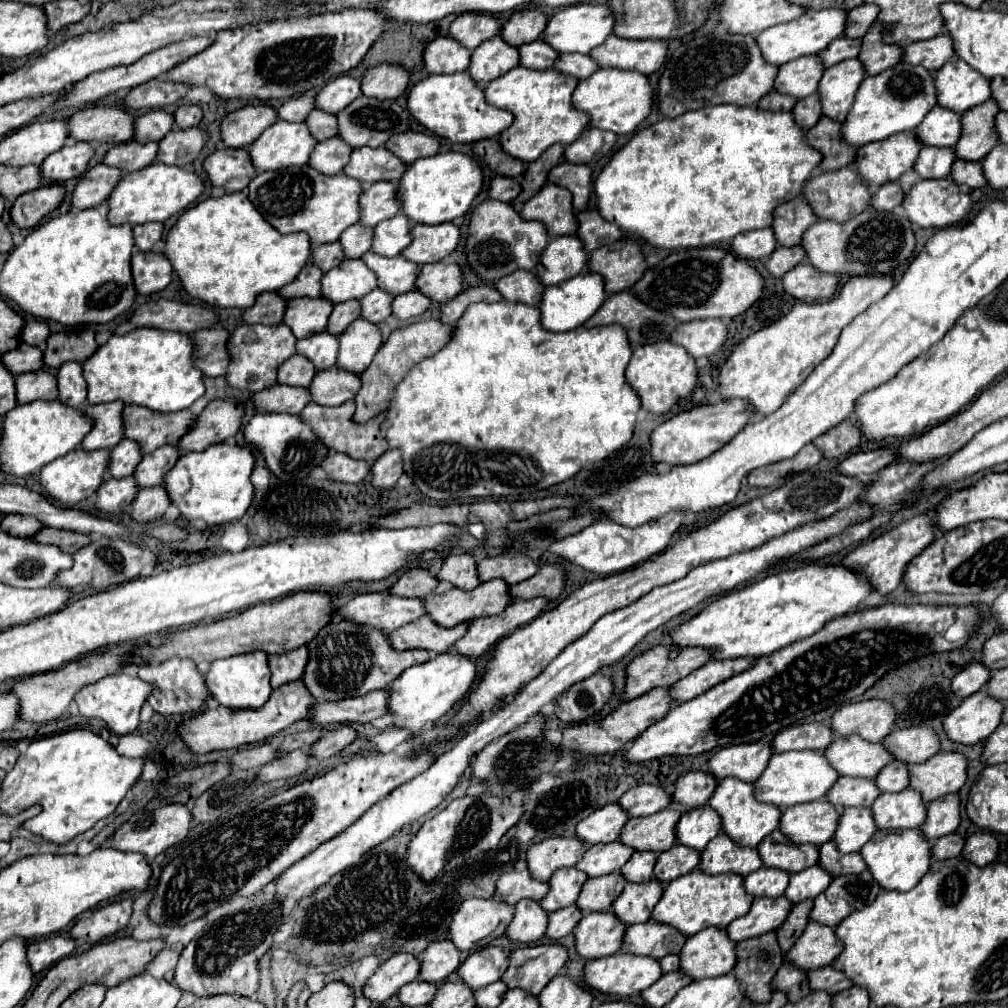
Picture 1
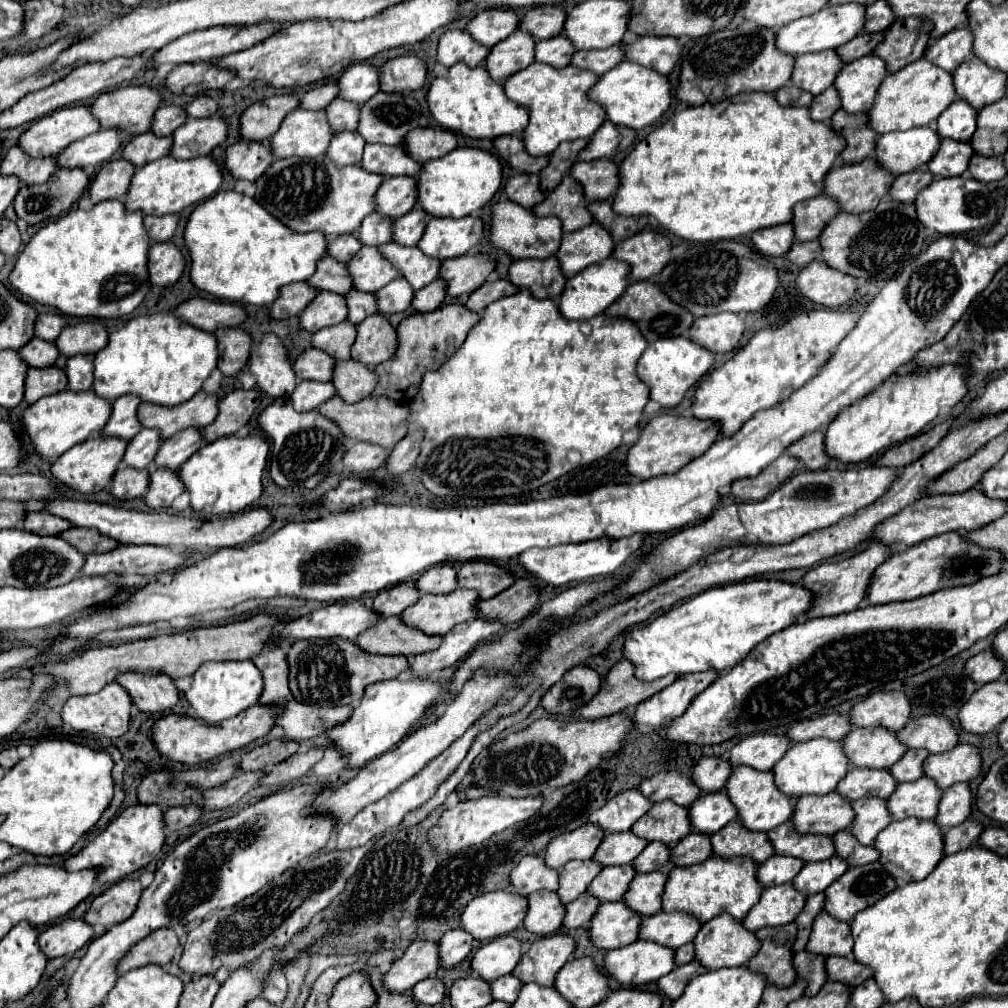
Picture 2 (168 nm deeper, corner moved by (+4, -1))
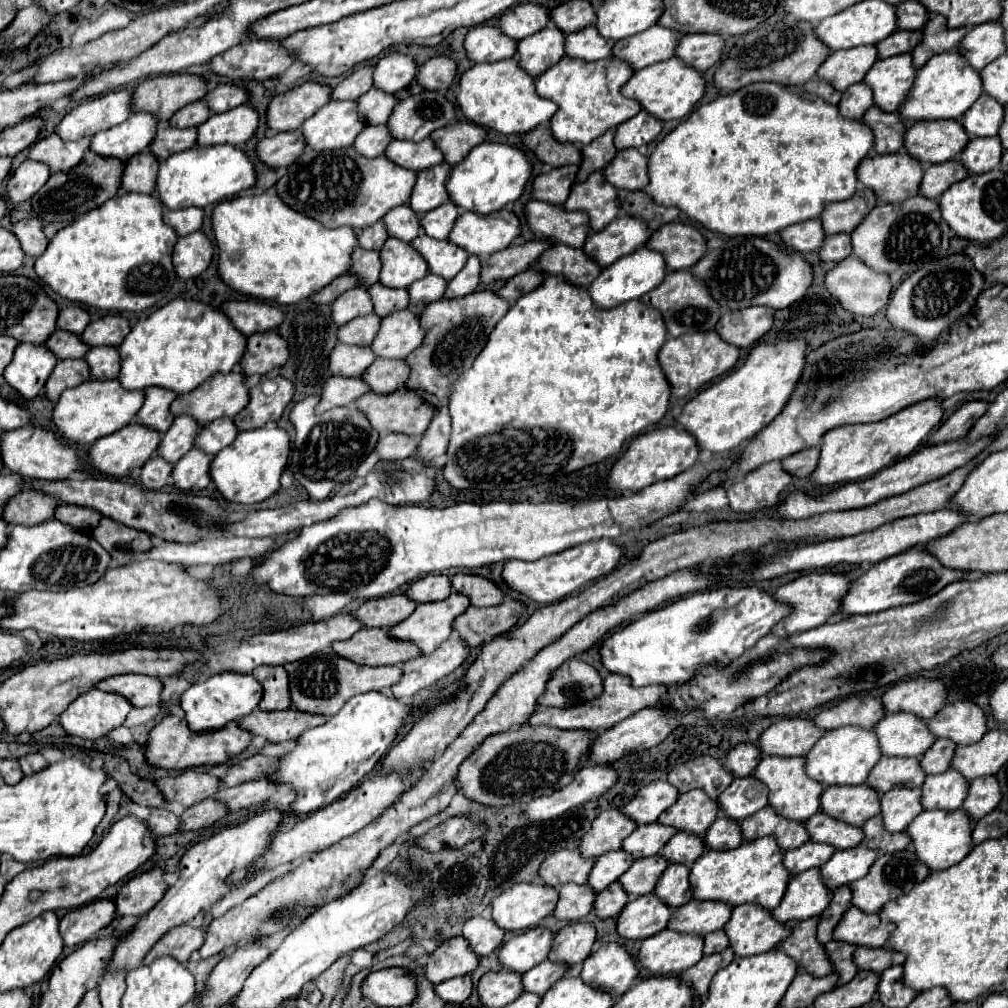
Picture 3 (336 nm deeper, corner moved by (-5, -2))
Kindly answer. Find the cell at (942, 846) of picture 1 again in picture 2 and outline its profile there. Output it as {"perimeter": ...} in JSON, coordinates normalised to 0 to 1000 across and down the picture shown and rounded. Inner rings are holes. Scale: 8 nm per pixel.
{"perimeter":[[[959,813],[957,816],[939,822],[938,824],[938,846],[943,848],[943,846],[965,840],[969,836],[973,824],[975,824],[975,818],[971,814],[965,814],[965,813]]]}

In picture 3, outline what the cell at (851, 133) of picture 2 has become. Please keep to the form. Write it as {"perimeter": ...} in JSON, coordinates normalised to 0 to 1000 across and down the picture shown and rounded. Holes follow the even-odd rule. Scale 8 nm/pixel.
{"perimeter":[[[863,105],[855,115],[855,121],[867,131],[867,151],[881,153],[891,151],[897,145],[899,125],[891,117],[891,113],[875,111],[869,105]]]}

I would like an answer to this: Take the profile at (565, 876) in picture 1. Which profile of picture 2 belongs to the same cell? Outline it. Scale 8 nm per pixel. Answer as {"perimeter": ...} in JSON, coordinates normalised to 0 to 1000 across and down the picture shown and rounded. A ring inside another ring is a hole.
{"perimeter":[[[564,854],[557,864],[557,878],[555,878],[555,890],[563,898],[568,892],[572,892],[576,886],[582,884],[586,874],[596,866],[598,858],[592,858],[592,854]]]}

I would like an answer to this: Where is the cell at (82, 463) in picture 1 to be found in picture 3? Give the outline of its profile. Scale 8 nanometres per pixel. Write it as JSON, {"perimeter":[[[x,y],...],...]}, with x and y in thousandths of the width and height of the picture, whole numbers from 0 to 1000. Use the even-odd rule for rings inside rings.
{"perimeter":[[[127,421],[113,431],[97,435],[87,446],[87,458],[89,458],[91,466],[119,476],[123,472],[129,472],[129,468],[137,466],[153,450],[157,440],[159,440],[159,431],[155,427],[143,425],[143,423],[137,423],[137,421]]]}

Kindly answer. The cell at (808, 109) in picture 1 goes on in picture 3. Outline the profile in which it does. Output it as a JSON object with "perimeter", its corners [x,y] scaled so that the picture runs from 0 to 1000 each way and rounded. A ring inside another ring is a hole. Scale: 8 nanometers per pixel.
{"perimeter":[[[857,81],[839,87],[835,91],[835,99],[831,101],[833,113],[845,119],[851,119],[861,109],[861,105],[865,105],[865,97],[863,97],[863,87]]]}

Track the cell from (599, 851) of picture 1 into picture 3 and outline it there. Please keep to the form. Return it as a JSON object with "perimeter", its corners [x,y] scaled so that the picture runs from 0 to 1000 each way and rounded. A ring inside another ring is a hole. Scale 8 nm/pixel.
{"perimeter":[[[641,817],[641,819],[633,819],[619,835],[617,835],[617,843],[621,843],[623,847],[627,847],[629,851],[643,851],[643,849],[651,849],[657,839],[671,827],[669,821],[665,819],[657,819],[657,817]]]}

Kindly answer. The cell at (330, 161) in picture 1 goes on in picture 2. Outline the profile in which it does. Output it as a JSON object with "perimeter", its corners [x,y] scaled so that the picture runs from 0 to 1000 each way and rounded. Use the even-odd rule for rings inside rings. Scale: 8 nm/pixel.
{"perimeter":[[[342,130],[330,136],[324,154],[334,166],[342,166],[358,160],[360,146],[362,146],[362,138],[354,130]]]}

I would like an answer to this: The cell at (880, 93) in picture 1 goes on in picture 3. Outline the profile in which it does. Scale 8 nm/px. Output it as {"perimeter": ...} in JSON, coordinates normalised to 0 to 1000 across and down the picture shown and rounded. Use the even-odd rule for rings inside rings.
{"perimeter":[[[937,52],[923,58],[915,67],[909,69],[903,93],[891,105],[889,113],[897,119],[897,123],[942,117],[950,119],[970,99],[972,93],[974,93],[972,73],[966,67],[958,65],[958,60],[950,52]]]}

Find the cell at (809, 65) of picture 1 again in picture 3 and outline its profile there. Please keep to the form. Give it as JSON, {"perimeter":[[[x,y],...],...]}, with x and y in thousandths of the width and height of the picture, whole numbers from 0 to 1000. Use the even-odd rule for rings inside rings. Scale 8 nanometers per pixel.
{"perimeter":[[[851,46],[847,50],[829,50],[813,63],[810,77],[821,81],[827,89],[837,91],[841,85],[855,81],[859,69],[871,60],[867,46]]]}

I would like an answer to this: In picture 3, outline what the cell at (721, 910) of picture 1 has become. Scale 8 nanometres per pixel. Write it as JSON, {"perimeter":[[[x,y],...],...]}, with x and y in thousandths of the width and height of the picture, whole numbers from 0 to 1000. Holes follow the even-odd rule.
{"perimeter":[[[760,829],[748,835],[738,835],[732,841],[720,845],[700,843],[685,861],[683,871],[685,871],[687,893],[692,895],[708,893],[708,895],[718,895],[722,899],[748,897],[756,899],[758,903],[766,903],[774,897],[784,867],[776,859],[776,843],[770,839],[766,829]]]}

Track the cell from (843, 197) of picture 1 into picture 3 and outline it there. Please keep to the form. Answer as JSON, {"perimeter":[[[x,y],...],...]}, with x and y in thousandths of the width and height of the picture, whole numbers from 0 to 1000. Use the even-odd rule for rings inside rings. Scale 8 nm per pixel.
{"perimeter":[[[899,151],[865,153],[851,165],[851,181],[867,190],[871,202],[897,200],[909,194],[915,173],[915,163]]]}

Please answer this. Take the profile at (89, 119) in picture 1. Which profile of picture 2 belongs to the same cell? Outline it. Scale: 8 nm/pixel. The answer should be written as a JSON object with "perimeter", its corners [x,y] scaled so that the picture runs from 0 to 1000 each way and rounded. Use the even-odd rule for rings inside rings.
{"perimeter":[[[128,84],[100,92],[90,104],[90,110],[100,120],[100,126],[118,126],[138,134],[150,128],[152,114],[160,100],[162,94],[158,88],[148,84]]]}

